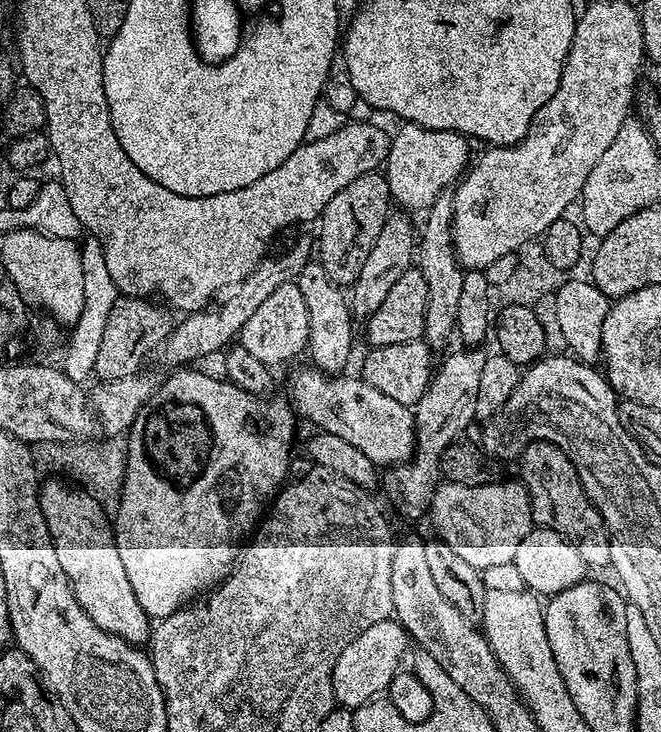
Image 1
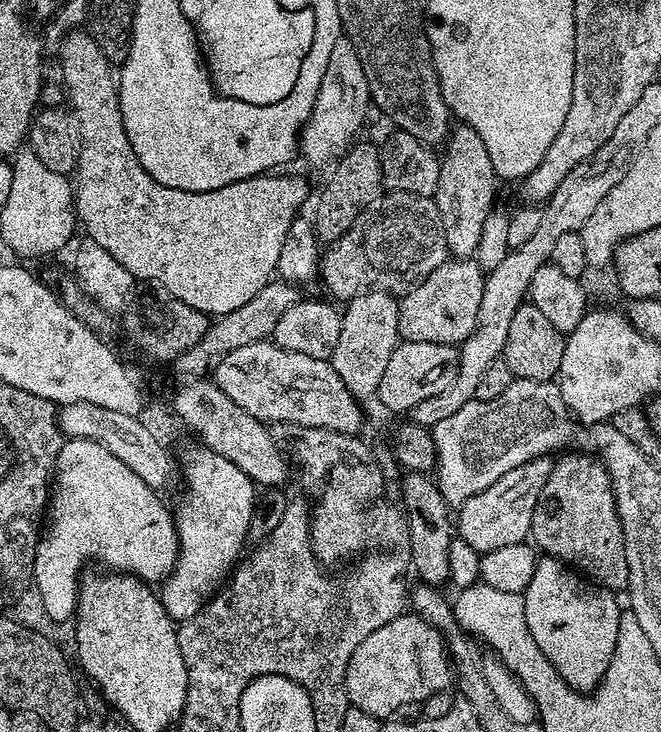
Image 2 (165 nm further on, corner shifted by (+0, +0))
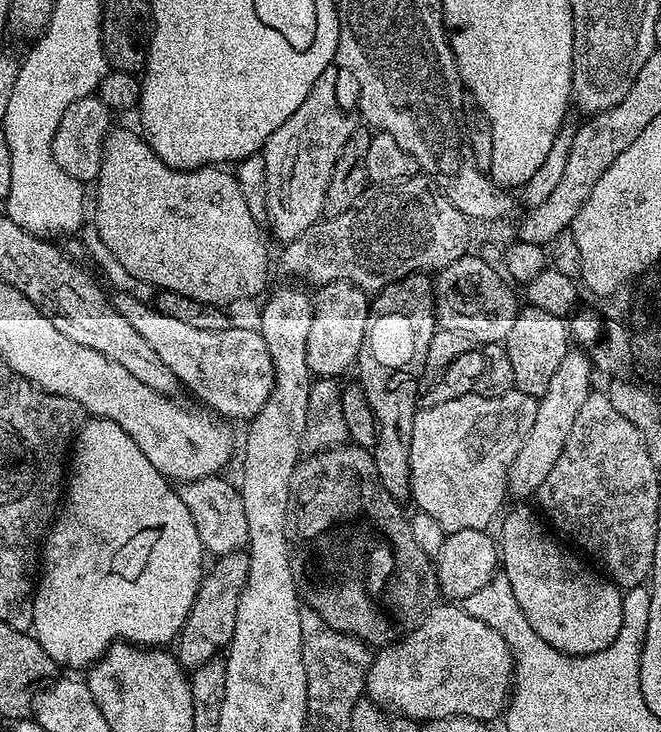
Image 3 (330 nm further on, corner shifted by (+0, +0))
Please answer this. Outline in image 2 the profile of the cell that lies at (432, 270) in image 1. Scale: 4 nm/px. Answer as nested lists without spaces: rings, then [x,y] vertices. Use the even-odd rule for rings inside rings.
[[[457,123],[449,131],[442,148],[438,186],[434,193],[448,251],[453,257],[468,258],[475,253],[486,216],[497,203],[496,184],[498,185],[498,177],[494,170],[494,162],[490,162],[490,154],[486,151],[482,138],[478,138],[477,132],[470,130],[470,126]]]

